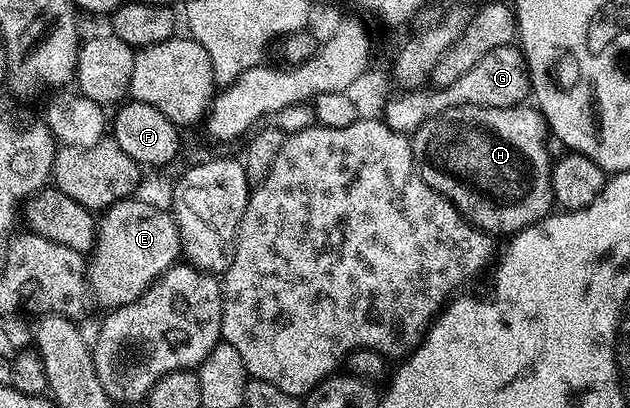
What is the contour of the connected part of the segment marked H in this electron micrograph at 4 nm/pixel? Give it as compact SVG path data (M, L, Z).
M463 104L455 108L447 108L442 114L428 118L423 125L418 126L416 130L412 131L413 158L417 162L417 170L423 176L423 180L427 180L427 184L431 184L431 188L435 188L435 192L439 192L447 200L451 200L451 204L455 204L457 211L459 211L471 225L478 226L480 230L484 230L486 234L492 234L494 236L506 234L506 236L512 236L518 234L521 230L525 230L529 226L535 225L537 222L543 221L549 217L551 211L554 209L554 160L549 158L547 152L547 142L550 133L549 127L545 125L545 117L541 115L536 105L522 104L512 106L511 108L487 108L479 104Z

